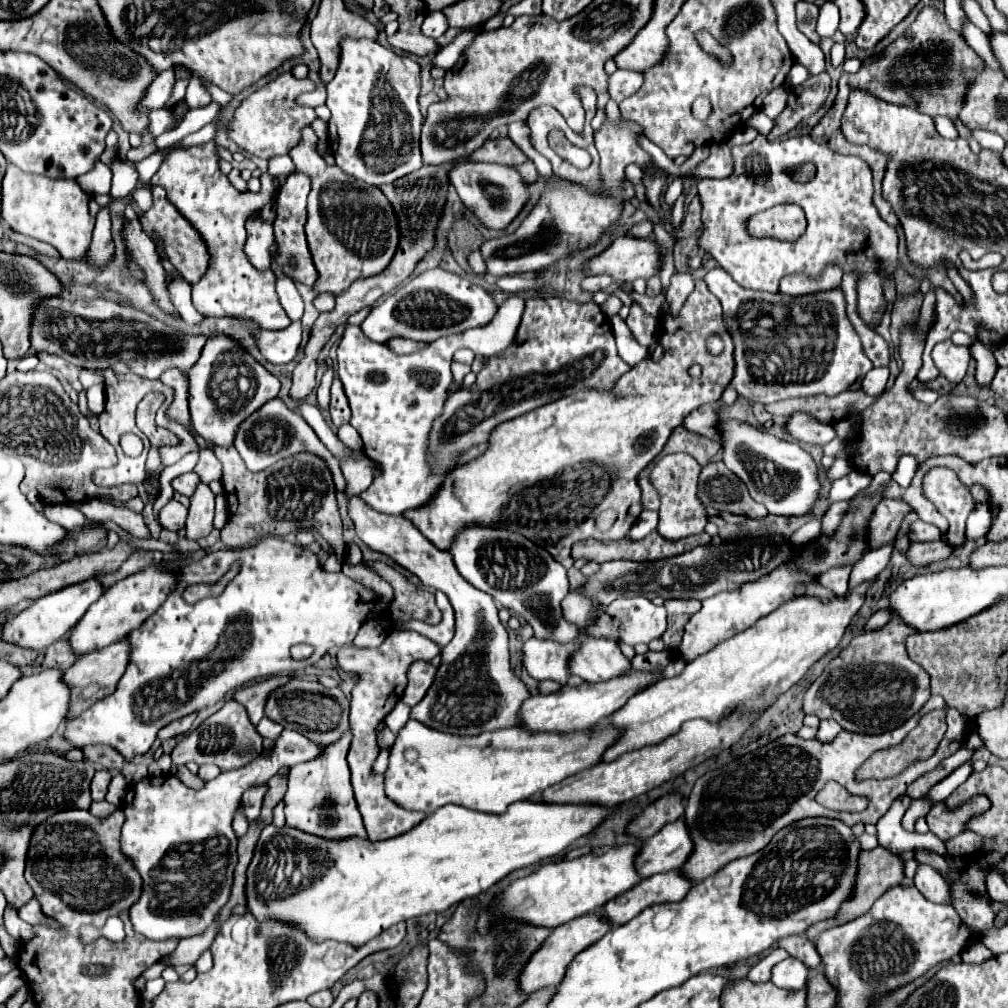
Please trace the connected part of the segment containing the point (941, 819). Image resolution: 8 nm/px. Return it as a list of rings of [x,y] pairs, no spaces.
[[[974,796],[974,800],[966,800],[962,808],[946,808],[944,802],[938,802],[928,812],[926,822],[930,826],[930,832],[940,836],[942,840],[948,840],[966,830],[966,820],[970,820],[970,816],[974,814],[978,816],[988,808],[990,808],[990,800],[986,800],[986,796]]]

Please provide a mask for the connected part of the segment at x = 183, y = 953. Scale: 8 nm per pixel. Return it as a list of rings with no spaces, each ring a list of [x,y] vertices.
[[[216,916],[214,918],[214,924],[210,926],[210,930],[198,934],[198,936],[190,936],[190,938],[184,938],[178,948],[168,956],[164,958],[164,962],[172,964],[172,966],[178,966],[178,964],[190,964],[194,966],[194,962],[198,960],[198,956],[210,948],[210,944],[214,942],[214,936],[218,934],[218,926],[220,926],[220,918]]]

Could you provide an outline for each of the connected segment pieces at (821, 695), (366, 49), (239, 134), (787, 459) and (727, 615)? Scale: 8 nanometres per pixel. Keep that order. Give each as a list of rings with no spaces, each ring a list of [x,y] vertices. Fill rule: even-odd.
[[[892,618],[884,628],[854,638],[822,672],[804,696],[804,712],[832,718],[848,732],[882,734],[902,726],[930,698],[928,672],[912,662],[904,642],[918,630]]]
[[[344,38],[340,68],[326,88],[326,106],[332,112],[328,122],[330,148],[336,164],[348,176],[382,186],[422,166],[420,122],[424,116],[418,104],[420,64],[416,60],[400,56],[374,40]]]
[[[280,74],[270,80],[266,86],[248,96],[242,106],[236,110],[234,120],[226,126],[230,138],[248,154],[258,158],[284,156],[302,140],[302,128],[312,124],[318,116],[314,108],[298,104],[298,96],[304,92],[312,92],[314,82],[310,78],[296,80],[292,74]]]
[[[730,420],[720,424],[726,446],[724,446],[724,464],[748,486],[750,496],[764,504],[770,514],[780,516],[804,516],[812,508],[820,492],[818,468],[808,452],[798,444],[778,440],[758,428]]]
[[[786,564],[786,566],[780,566],[776,568],[774,572],[770,572],[768,576],[760,578],[758,582],[754,584],[746,584],[742,586],[740,590],[736,592],[720,592],[712,598],[706,598],[702,602],[702,608],[688,620],[686,624],[686,630],[684,630],[684,638],[682,638],[682,644],[678,646],[678,652],[690,662],[694,660],[696,656],[700,654],[706,654],[710,648],[714,648],[716,644],[720,644],[722,640],[750,628],[754,622],[758,622],[762,616],[768,616],[770,612],[774,612],[780,604],[788,602],[792,596],[794,596],[794,588],[796,584],[806,584],[808,586],[808,592],[810,596],[818,596],[822,598],[824,602],[828,602],[834,594],[822,586],[816,586],[810,582],[812,576],[808,576],[806,572],[798,570],[796,566],[792,564]]]

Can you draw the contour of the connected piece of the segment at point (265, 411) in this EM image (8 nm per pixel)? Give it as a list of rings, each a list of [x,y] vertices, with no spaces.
[[[280,398],[268,400],[258,412],[250,414],[238,426],[234,446],[236,446],[238,454],[242,456],[246,468],[252,470],[252,472],[262,472],[268,466],[276,464],[276,460],[290,458],[290,456],[296,456],[296,454],[302,454],[302,452],[314,454],[314,456],[318,456],[320,460],[324,460],[328,464],[328,468],[330,468],[330,472],[334,476],[336,492],[346,494],[346,480],[344,480],[344,476],[340,472],[338,460],[334,460],[334,456],[330,456],[330,452],[326,452],[326,446],[318,440],[318,436],[314,436],[314,430],[306,424],[306,420],[302,420],[302,416],[298,412],[290,410]]]

